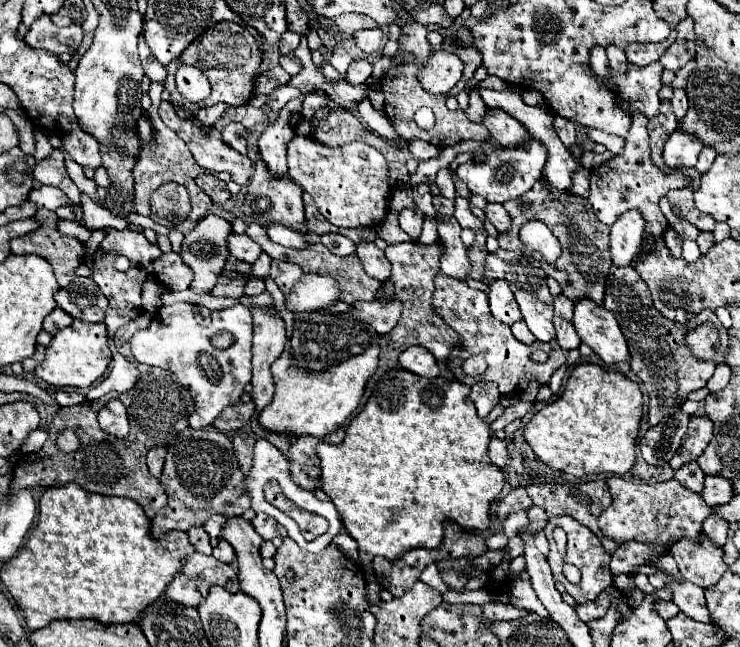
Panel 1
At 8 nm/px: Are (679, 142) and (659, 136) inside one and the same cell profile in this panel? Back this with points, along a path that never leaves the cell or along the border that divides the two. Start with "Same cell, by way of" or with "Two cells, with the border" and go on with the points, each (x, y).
Two cells, with the border (676, 169), (671, 169), (665, 164), (663, 150), (667, 140), (675, 133), (679, 126)

